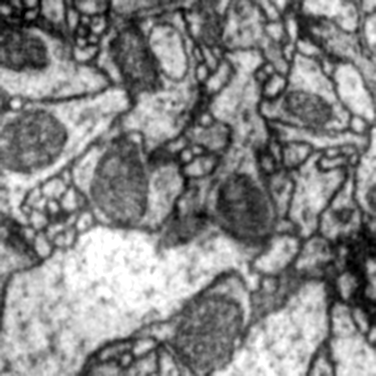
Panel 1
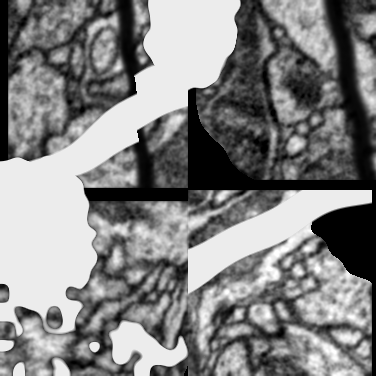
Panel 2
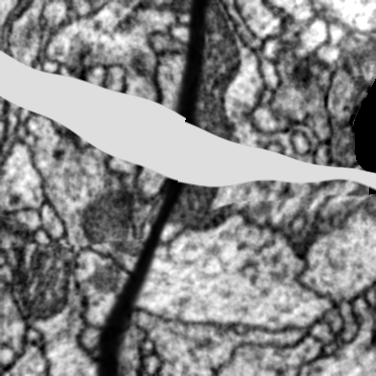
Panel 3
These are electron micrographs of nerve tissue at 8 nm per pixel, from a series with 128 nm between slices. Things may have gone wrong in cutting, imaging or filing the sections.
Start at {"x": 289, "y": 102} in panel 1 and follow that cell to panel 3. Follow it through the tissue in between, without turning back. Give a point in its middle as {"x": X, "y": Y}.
{"x": 302, "y": 90}

